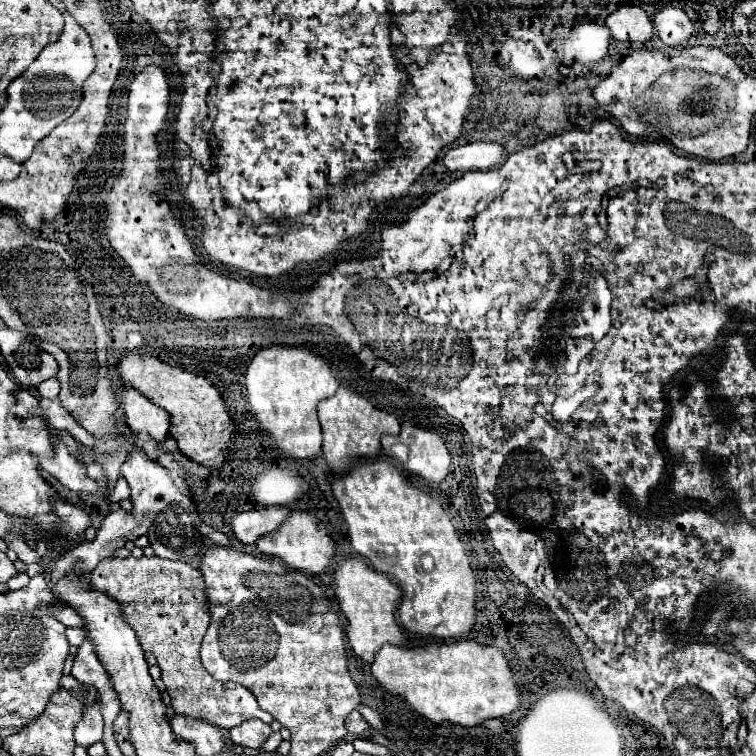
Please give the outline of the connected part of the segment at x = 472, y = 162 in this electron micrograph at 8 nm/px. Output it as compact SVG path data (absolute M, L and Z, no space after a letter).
M467 143L447 151L445 167L449 171L485 171L503 161L505 149L495 143Z

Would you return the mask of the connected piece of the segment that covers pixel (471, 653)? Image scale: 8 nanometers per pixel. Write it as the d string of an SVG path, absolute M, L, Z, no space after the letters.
M455 641L449 645L431 643L425 647L409 647L409 649L383 645L371 665L371 673L389 693L403 697L415 711L419 711L433 723L447 721L461 727L475 727L487 719L507 717L521 705L521 685L515 681L503 651L475 641Z

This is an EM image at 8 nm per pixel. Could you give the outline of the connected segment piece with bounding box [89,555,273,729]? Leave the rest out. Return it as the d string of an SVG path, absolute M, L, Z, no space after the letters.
M157 555L139 559L107 557L89 573L89 583L121 603L125 621L133 625L141 647L157 657L157 665L163 673L161 679L175 713L207 721L221 729L237 727L251 717L265 723L273 721L273 717L257 705L251 691L231 681L213 679L201 665L199 647L211 615L207 613L203 575L195 567Z

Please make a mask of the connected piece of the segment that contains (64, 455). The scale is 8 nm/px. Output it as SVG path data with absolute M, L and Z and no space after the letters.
M59 439L55 441L55 457L51 461L43 461L41 469L71 491L85 491L85 493L99 491L97 481L87 477L85 467L67 453L67 447Z

